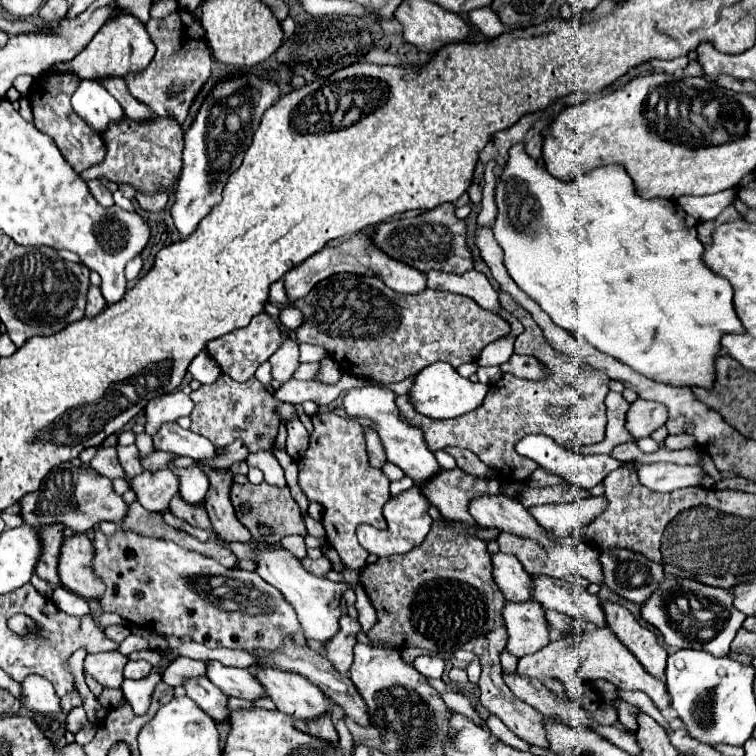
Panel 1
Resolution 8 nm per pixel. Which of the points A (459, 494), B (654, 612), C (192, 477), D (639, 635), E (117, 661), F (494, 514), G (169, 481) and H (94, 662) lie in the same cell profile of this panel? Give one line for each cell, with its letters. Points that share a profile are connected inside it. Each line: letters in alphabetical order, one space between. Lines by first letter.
A
B
C
D
E H
F
G

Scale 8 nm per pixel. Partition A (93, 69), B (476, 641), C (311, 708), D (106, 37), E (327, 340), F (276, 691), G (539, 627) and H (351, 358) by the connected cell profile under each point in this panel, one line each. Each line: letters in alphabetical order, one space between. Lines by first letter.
A D
B
C F
E H
G

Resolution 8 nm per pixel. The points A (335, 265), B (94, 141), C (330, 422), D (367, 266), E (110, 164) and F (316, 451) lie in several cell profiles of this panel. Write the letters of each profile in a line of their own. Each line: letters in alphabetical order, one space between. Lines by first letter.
A D
B
C F
E

